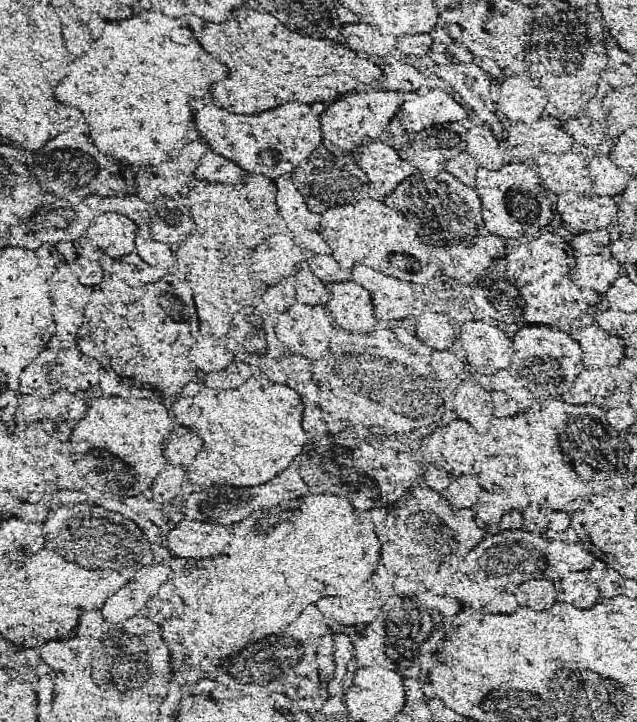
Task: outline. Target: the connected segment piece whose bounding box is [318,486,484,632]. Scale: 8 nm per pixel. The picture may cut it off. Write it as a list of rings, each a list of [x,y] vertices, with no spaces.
[[[416,486],[394,506],[372,508],[368,518],[382,542],[382,558],[362,590],[354,590],[348,596],[324,596],[318,600],[320,612],[334,632],[342,626],[350,628],[350,624],[370,624],[382,610],[386,598],[402,594],[412,582],[426,584],[434,594],[450,594],[460,558],[484,538],[484,528],[476,522],[476,512],[472,508],[452,508],[440,492],[428,486]]]

